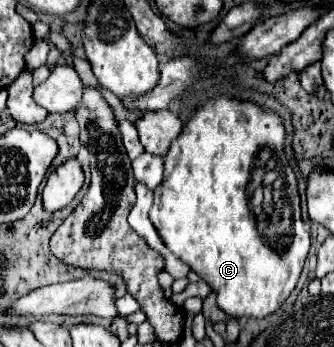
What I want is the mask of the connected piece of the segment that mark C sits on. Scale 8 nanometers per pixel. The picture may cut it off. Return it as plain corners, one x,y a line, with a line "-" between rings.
220,97
200,107
182,135
172,141
164,159
164,179
154,189
150,219
164,245
212,287
218,307
230,319
262,319
276,313
294,291
310,249
310,233
304,229
296,177
284,153
284,135
286,131
278,115
254,103

